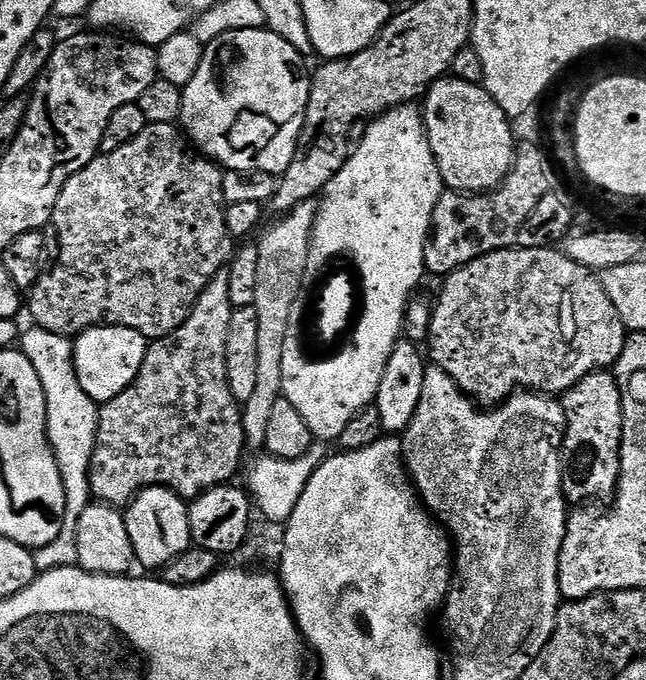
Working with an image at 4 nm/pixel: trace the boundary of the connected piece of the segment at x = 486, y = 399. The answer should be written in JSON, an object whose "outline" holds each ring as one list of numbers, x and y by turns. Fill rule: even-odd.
{"outline":[[555,247,503,248,497,252,474,258,474,262,462,266,456,272,449,272,443,284,444,289,441,290,440,297,436,300,432,321,428,324,428,350,426,348,426,352,430,360,430,355,432,355,431,363,435,367,446,370,446,374,450,374,450,378,454,378,457,386,481,406,499,406,517,389,531,390,541,394,571,392,572,387,591,372,603,372,611,369,624,349,626,339,624,323,618,310,614,310,614,302,610,302,606,290,600,285,599,275,590,271,586,266,578,266,578,262,574,262,564,251,557,250]]}

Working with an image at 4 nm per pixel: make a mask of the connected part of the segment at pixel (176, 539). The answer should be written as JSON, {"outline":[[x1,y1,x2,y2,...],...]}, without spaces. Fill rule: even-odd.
{"outline":[[143,488,127,505,124,521,139,567,162,570,171,560,193,547,188,504,168,488]]}

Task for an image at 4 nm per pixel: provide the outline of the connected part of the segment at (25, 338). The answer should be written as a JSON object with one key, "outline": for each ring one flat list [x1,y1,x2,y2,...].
{"outline":[[29,327,18,341,19,351,34,362,34,370,38,370,38,379,42,381,42,390,46,394,46,422,48,423,48,441,54,450,54,458,58,462,58,470,62,474,62,482,66,490,66,514,64,515,64,532,75,533,78,518,82,510,93,499,90,486,90,470,96,449,100,408,82,390,78,382,76,367,72,361,73,341,67,336,59,336,45,328]]}

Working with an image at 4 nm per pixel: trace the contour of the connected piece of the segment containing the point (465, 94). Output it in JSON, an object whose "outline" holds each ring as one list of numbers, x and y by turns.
{"outline":[[455,78,438,79,424,93,422,111,430,150,438,162,438,170,444,180,445,189,465,194,479,194,500,187,501,182,510,174,518,149,516,140,512,137,513,121,502,110,502,106,494,102,494,98,483,86]]}

